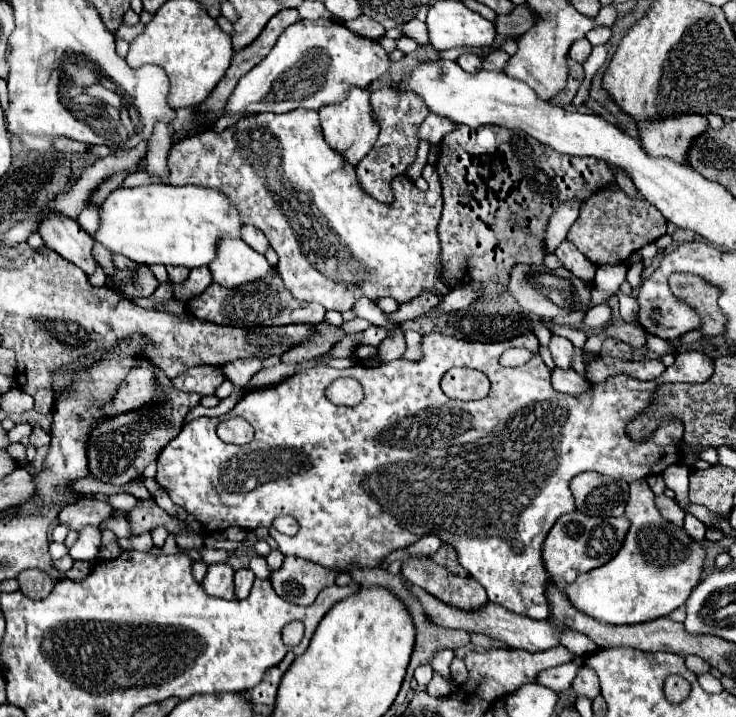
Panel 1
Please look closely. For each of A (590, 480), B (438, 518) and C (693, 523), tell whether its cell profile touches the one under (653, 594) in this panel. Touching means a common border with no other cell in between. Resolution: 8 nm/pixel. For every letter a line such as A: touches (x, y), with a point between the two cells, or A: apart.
A: touches (628, 499)
B: touches (637, 480)
C: touches (689, 535)

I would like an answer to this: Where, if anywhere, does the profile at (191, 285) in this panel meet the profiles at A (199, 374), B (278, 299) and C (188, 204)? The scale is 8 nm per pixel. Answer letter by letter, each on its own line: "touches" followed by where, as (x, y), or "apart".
A: apart
B: touches (199, 294)
C: touches (198, 266)

